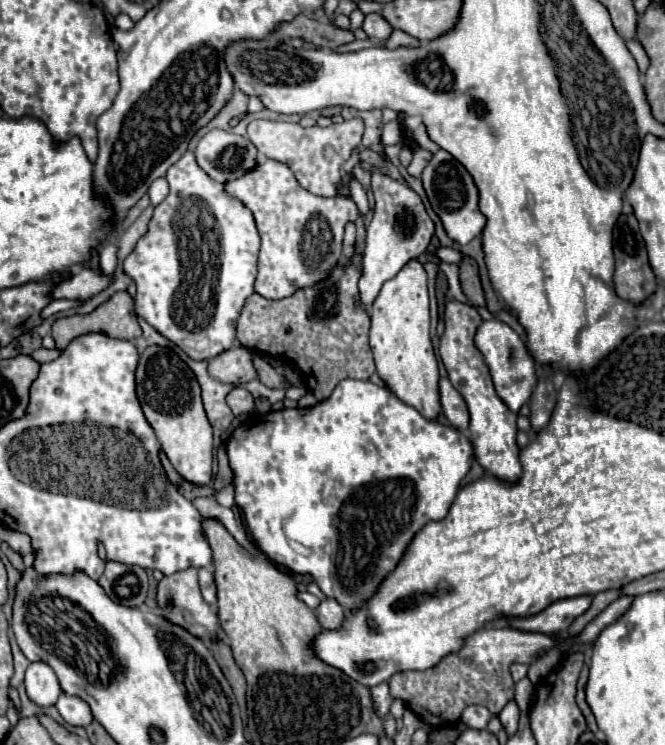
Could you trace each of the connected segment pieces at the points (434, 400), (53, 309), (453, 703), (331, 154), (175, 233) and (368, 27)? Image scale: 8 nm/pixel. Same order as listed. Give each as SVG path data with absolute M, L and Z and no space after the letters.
M414 259L402 271L382 285L376 301L368 309L372 317L370 347L376 361L376 371L386 387L406 405L414 407L422 417L436 421L440 417L438 395L438 361L430 343L430 315L428 315L428 285L426 271Z
M59 299L50 302L42 311L42 319L47 319L48 317L60 312L70 309L71 307L77 307L80 305L79 300L69 300L69 299Z
M482 627L464 639L464 647L446 655L438 665L426 671L400 671L388 681L390 695L402 699L410 711L414 711L424 723L432 717L432 727L458 723L462 711L468 705L484 705L486 709L500 713L508 701L514 699L514 681L510 677L512 663L534 663L556 641L542 633L524 633L512 627Z
M348 119L340 125L330 127L302 127L298 123L284 123L284 121L252 121L248 125L248 137L258 147L262 155L268 159L288 163L288 167L294 171L298 183L308 189L314 195L322 197L336 197L340 189L340 169L350 159L352 151L358 147L364 133L364 121L362 119Z
M192 151L168 169L166 179L170 183L170 193L154 207L148 231L138 239L134 251L126 257L124 271L138 287L134 297L138 317L176 343L190 359L210 361L222 351L228 351L236 341L238 315L246 299L254 293L260 235L252 211L240 199L226 195L224 185L210 179L206 171L198 167Z
M368 13L364 17L364 23L362 23L362 29L364 33L370 37L370 39L388 39L390 33L392 33L392 27L386 23L386 19L382 19L380 13Z

